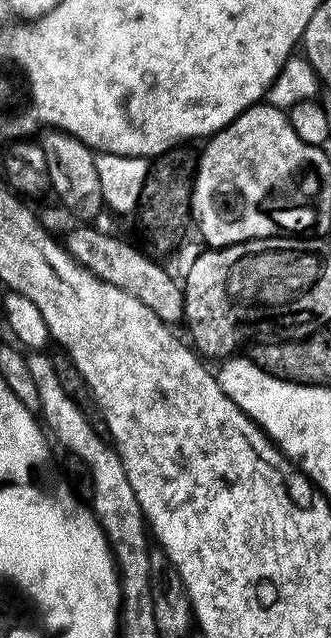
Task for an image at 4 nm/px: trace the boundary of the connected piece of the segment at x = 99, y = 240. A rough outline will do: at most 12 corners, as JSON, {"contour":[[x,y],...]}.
{"contour":[[74,226],[79,265],[140,299],[164,322],[184,320],[182,286],[123,239]]}

